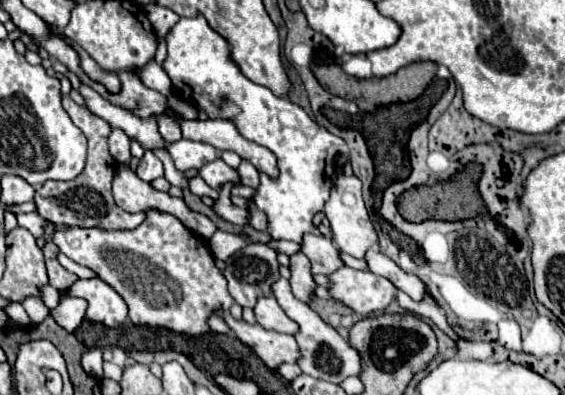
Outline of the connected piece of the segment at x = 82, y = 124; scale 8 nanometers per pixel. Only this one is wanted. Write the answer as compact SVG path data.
M62 95L62 107L64 111L70 115L72 123L76 127L80 127L80 131L86 135L88 139L88 159L86 159L86 167L84 171L72 179L72 181L48 181L44 183L38 191L36 191L36 205L38 205L38 213L56 223L58 227L62 225L70 225L70 227L98 227L104 231L118 231L118 229L136 229L144 219L146 219L146 211L140 213L126 213L124 209L120 209L114 203L112 197L112 179L114 179L114 169L116 169L116 161L108 151L108 137L112 133L112 129L108 127L108 123L104 123L104 119L96 119L96 115L88 115L88 109L82 105L76 105L70 95Z

